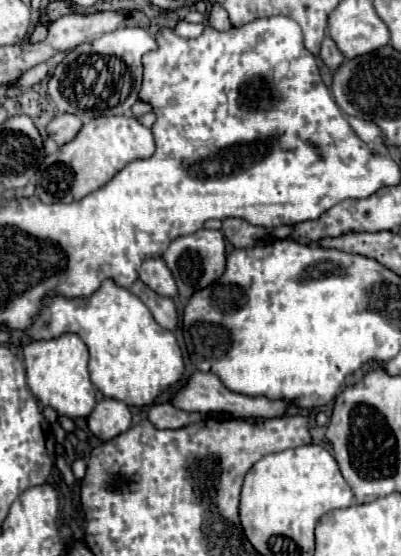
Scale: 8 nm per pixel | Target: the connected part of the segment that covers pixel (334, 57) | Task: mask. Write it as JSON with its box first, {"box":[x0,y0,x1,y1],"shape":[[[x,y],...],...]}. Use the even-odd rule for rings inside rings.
{"box":[321,37,343,71],"shape":[[[325,37],[323,39],[323,45],[321,45],[321,59],[323,59],[323,63],[331,69],[331,71],[335,71],[335,69],[339,69],[339,65],[343,63],[343,55],[339,53],[339,49],[335,47],[335,43],[329,39],[329,37]]]}

